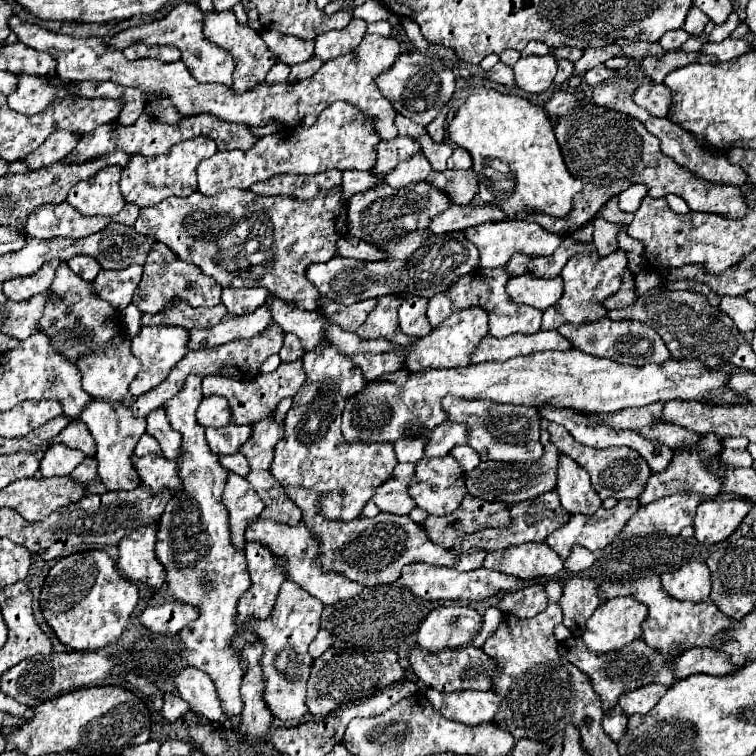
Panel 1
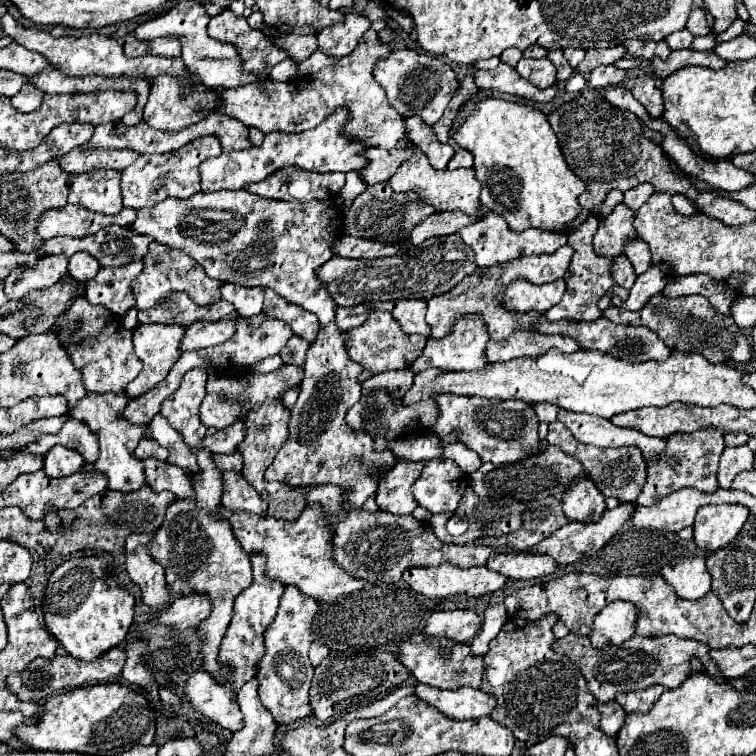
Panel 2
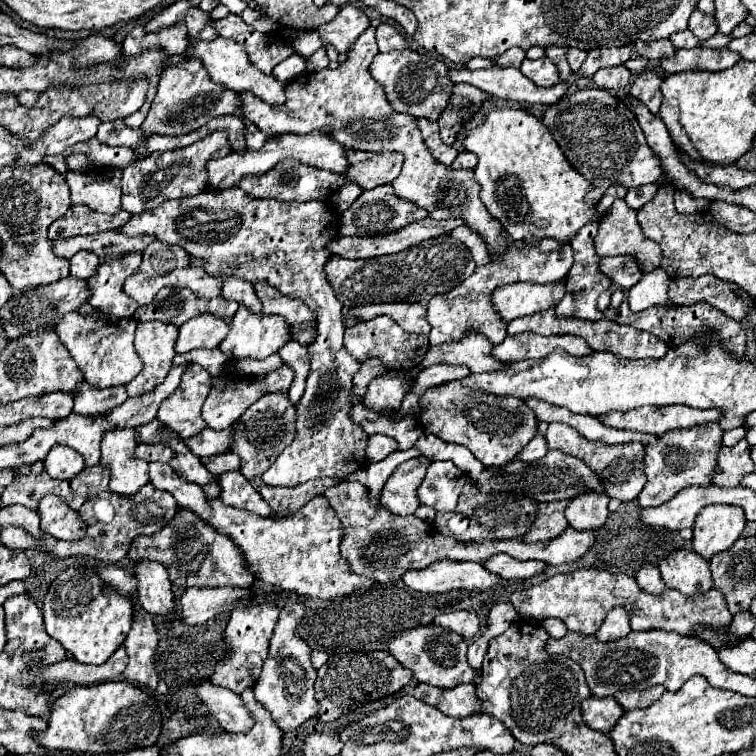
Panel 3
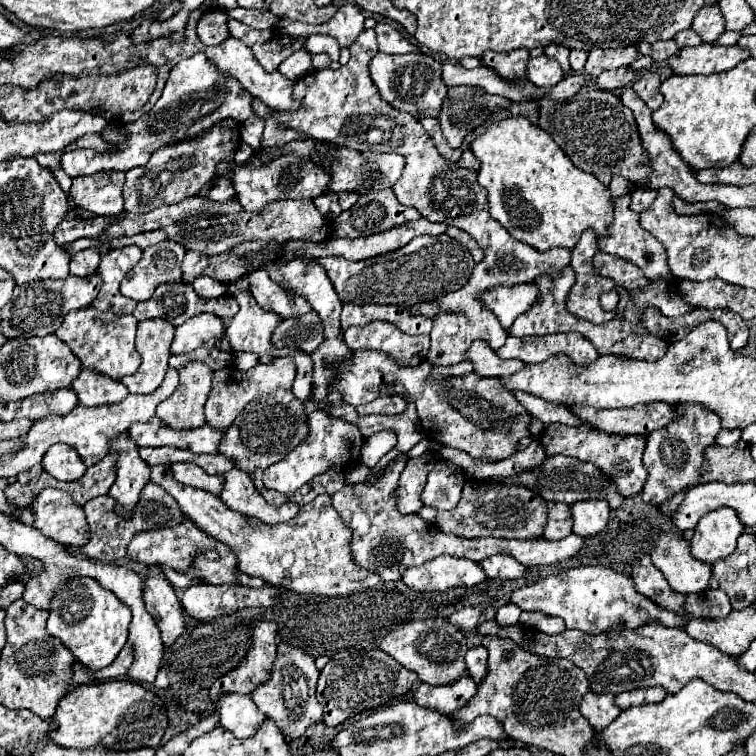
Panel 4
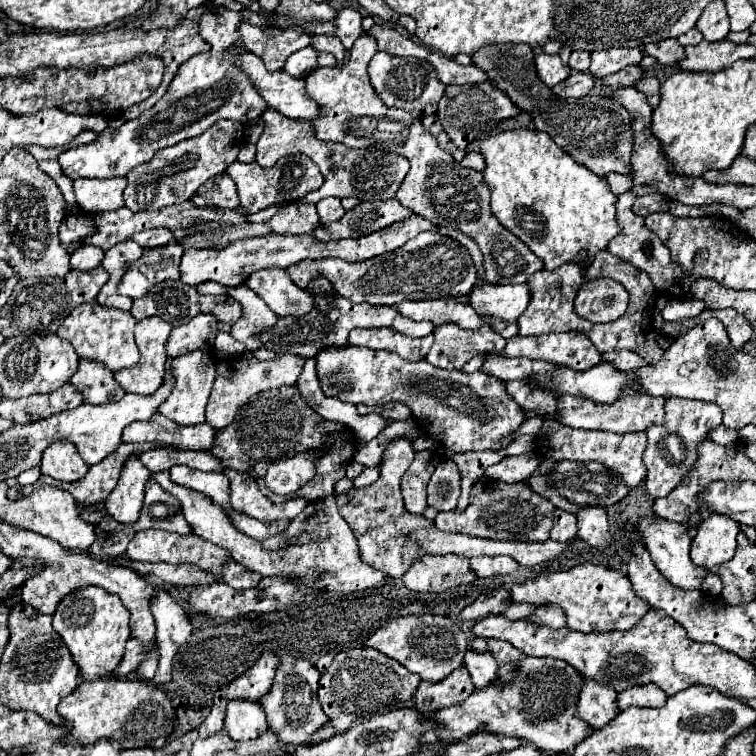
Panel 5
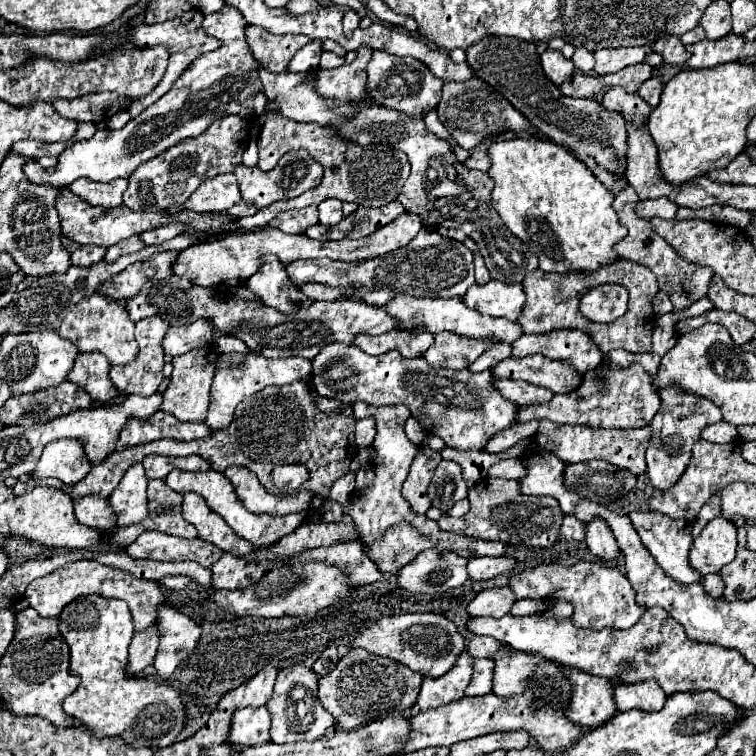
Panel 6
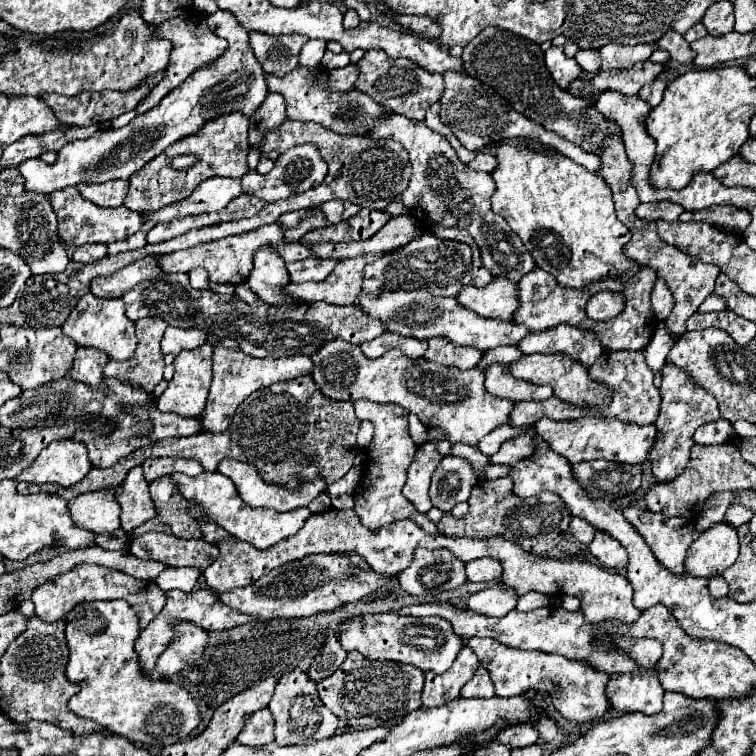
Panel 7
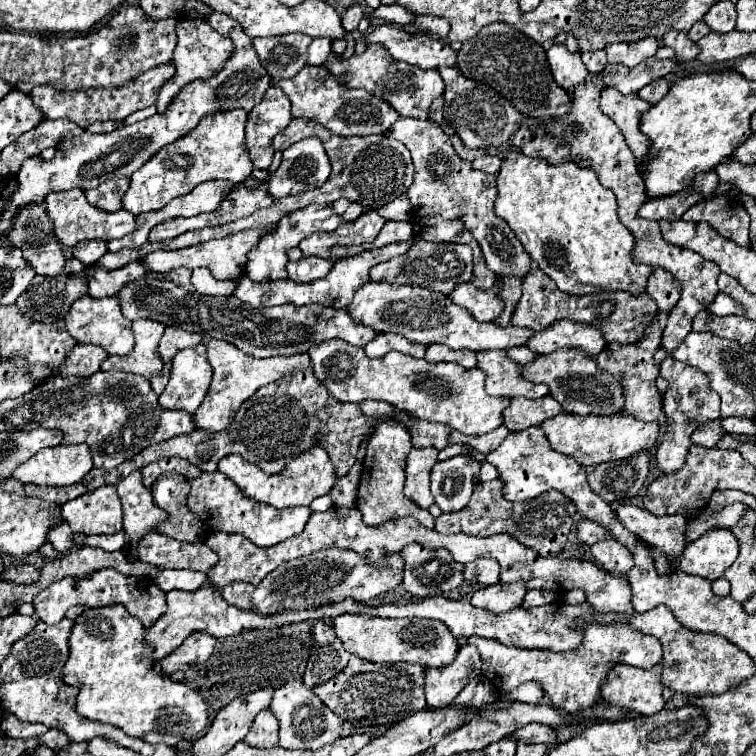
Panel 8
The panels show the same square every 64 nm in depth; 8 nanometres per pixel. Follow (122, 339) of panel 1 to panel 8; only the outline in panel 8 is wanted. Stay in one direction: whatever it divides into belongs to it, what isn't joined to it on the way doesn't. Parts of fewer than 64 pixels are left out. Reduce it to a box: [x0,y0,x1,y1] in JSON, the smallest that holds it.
[64,296,134,356]

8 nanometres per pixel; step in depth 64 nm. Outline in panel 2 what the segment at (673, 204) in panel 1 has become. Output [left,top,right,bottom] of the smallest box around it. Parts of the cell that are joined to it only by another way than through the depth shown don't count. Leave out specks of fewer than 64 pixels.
[672,194,698,216]

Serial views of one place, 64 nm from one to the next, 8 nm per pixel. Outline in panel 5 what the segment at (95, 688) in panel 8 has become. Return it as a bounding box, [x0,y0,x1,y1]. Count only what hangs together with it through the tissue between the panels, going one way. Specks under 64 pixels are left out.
[52,586,176,750]

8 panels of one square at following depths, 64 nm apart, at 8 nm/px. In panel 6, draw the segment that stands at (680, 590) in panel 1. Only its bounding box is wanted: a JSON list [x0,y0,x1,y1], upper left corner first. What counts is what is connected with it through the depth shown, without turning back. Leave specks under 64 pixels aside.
[628,512,702,584]

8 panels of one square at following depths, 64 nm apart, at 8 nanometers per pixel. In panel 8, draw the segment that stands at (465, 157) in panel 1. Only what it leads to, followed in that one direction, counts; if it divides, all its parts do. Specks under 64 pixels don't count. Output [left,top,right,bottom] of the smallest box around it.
[472,154,502,174]

